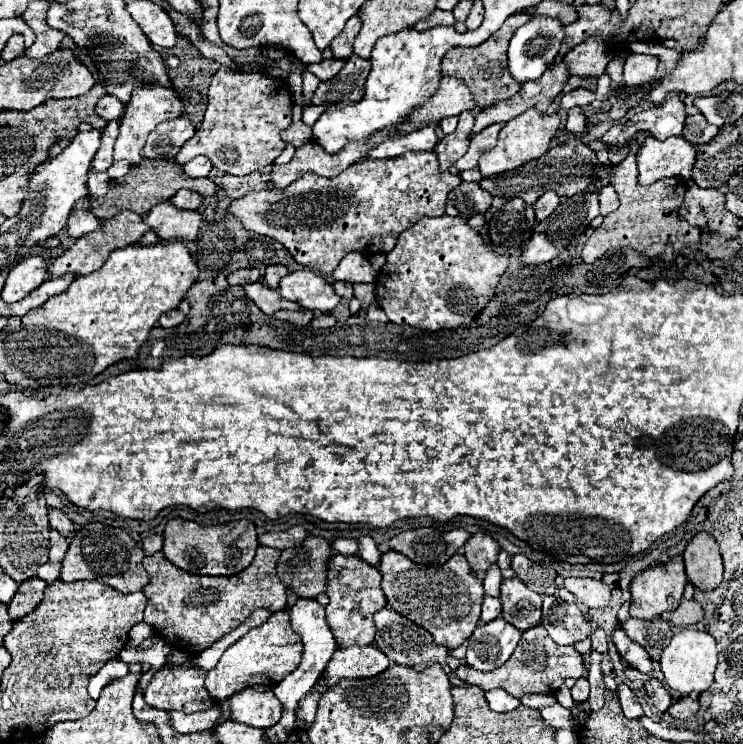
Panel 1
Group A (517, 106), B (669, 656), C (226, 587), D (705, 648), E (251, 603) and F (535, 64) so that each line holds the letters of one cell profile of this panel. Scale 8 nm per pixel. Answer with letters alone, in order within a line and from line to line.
A
B D
C E
F

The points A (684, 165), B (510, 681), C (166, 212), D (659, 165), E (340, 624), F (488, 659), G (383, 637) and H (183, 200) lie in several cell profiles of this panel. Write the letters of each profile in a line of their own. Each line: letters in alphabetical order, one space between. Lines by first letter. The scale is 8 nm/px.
A D
B
C
E
F
G
H

